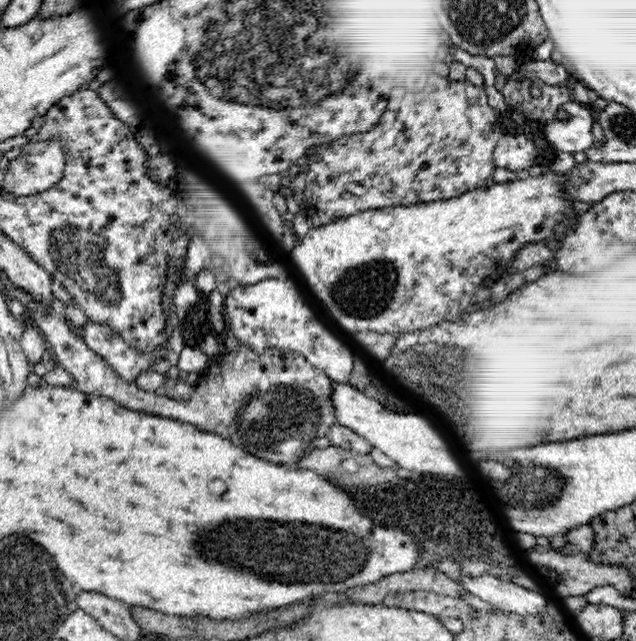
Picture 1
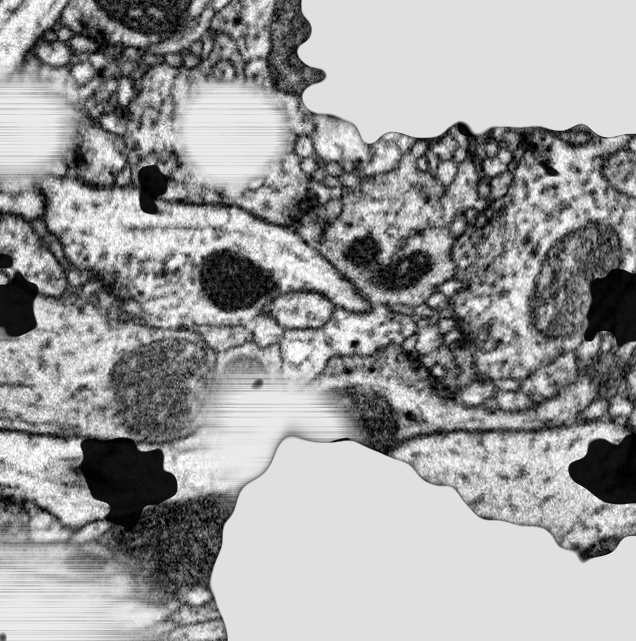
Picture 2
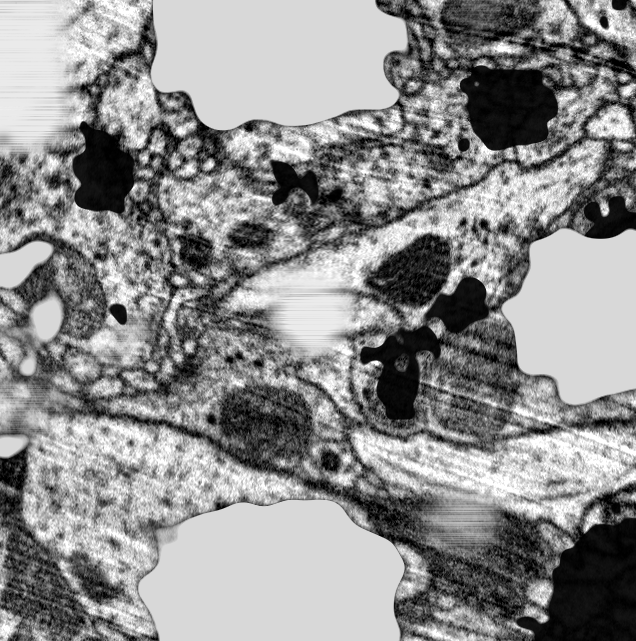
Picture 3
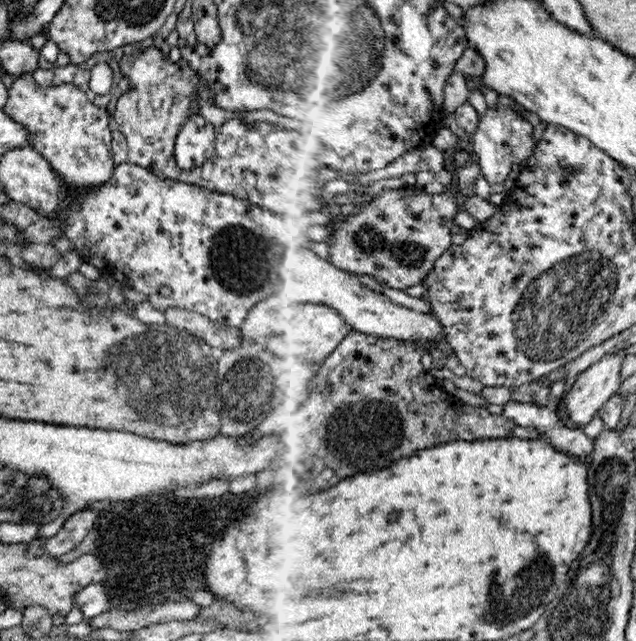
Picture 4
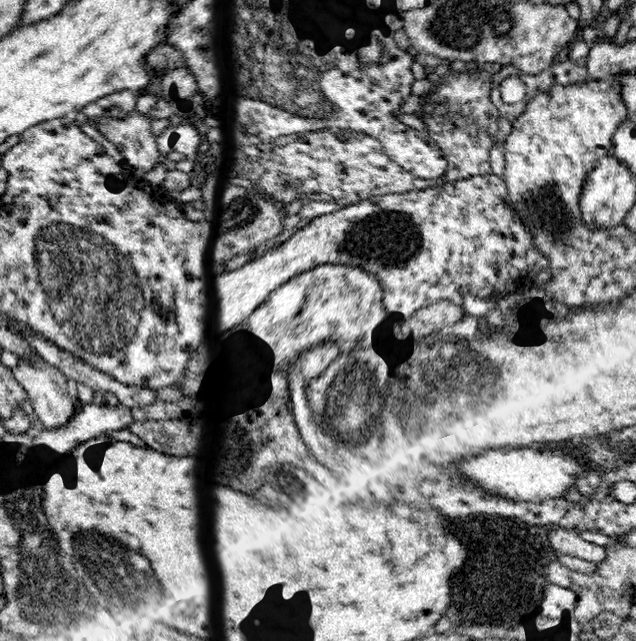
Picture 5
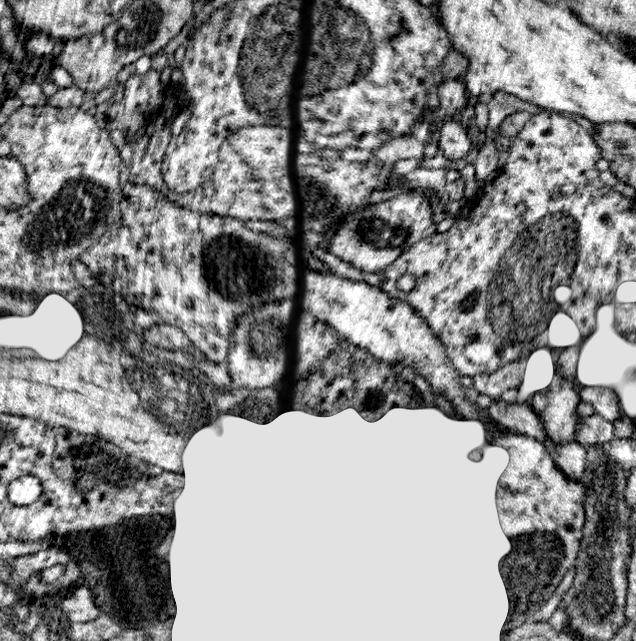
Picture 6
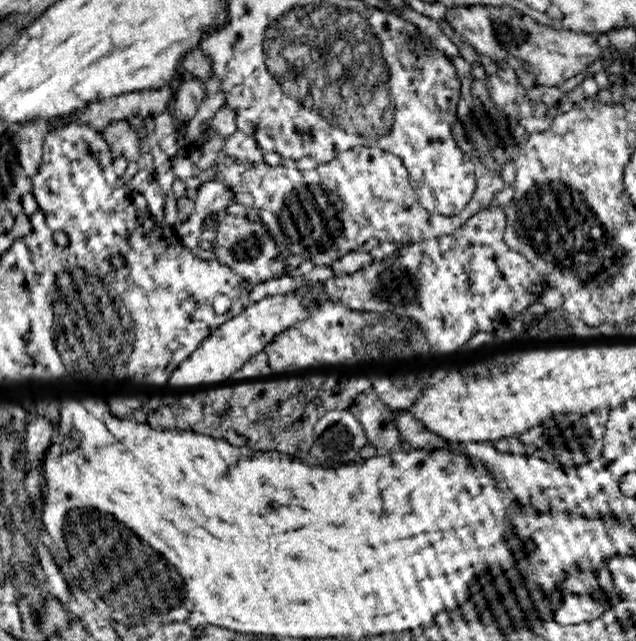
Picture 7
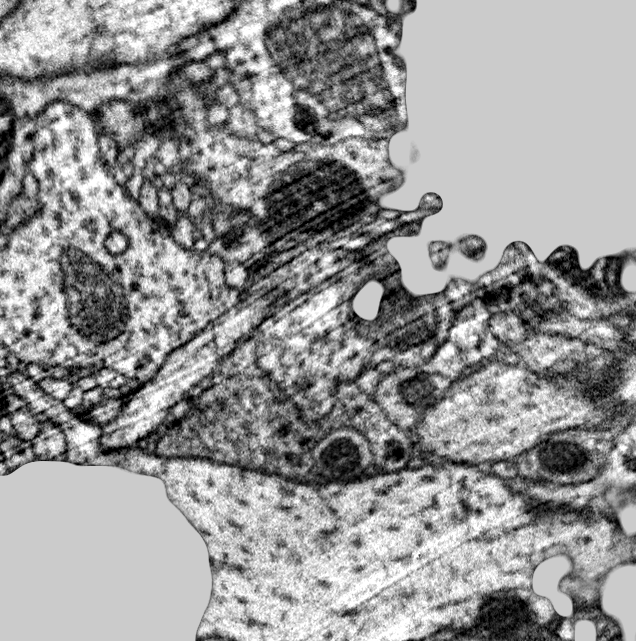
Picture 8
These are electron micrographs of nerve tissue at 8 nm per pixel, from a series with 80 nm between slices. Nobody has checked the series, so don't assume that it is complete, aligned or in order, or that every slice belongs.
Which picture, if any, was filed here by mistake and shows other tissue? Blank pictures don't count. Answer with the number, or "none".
none

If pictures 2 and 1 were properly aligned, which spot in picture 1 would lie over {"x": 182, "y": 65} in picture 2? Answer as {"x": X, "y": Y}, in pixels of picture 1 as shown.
{"x": 454, "y": 76}

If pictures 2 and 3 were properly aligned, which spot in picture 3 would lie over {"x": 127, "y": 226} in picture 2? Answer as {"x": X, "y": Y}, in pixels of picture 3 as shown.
{"x": 509, "y": 195}

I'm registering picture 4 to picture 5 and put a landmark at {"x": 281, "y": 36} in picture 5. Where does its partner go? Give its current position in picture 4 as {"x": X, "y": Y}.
{"x": 278, "y": 9}

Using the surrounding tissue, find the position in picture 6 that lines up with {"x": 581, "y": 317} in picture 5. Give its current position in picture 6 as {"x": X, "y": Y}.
{"x": 35, "y": 296}

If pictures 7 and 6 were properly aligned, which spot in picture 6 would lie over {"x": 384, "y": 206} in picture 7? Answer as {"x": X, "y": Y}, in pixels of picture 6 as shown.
{"x": 244, "y": 181}

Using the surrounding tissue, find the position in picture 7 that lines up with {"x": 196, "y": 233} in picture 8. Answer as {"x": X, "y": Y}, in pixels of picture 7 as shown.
{"x": 208, "y": 245}

